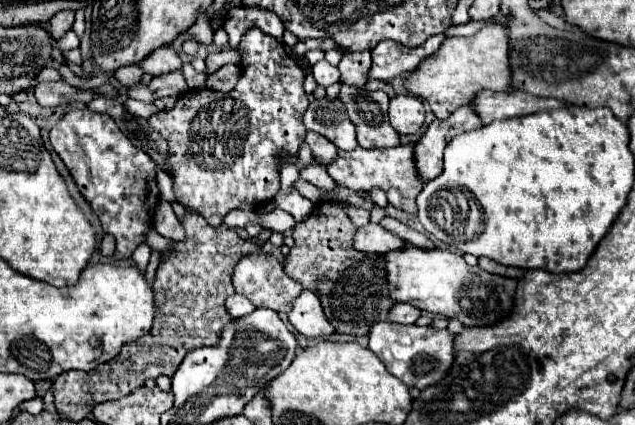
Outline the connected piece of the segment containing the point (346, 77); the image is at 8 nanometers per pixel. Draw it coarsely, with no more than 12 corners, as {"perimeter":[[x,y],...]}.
{"perimeter":[[370,51],[344,53],[340,81],[364,89]]}

